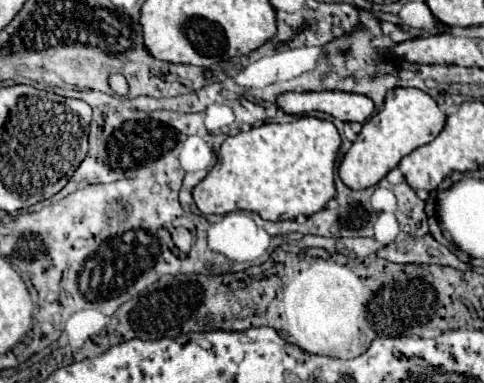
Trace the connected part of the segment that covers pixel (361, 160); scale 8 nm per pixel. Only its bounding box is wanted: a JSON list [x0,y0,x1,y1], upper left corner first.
[338,88,446,190]

